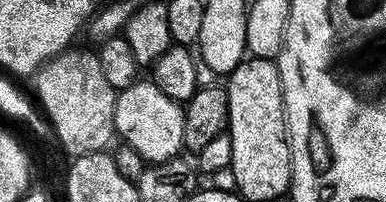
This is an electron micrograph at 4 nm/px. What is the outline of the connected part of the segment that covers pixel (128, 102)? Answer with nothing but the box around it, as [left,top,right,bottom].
[115,80,184,163]

